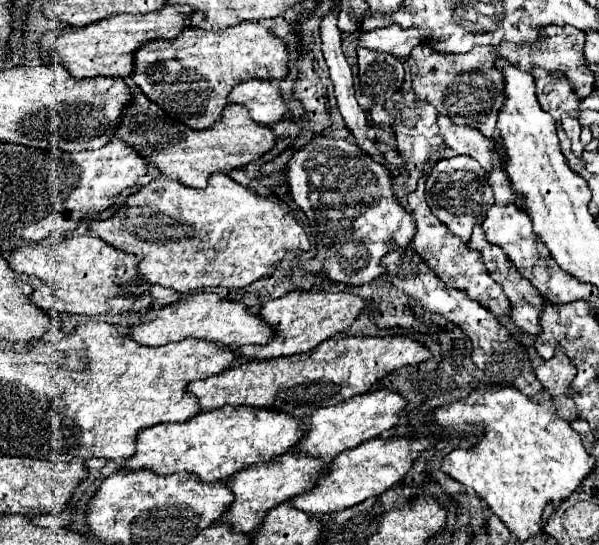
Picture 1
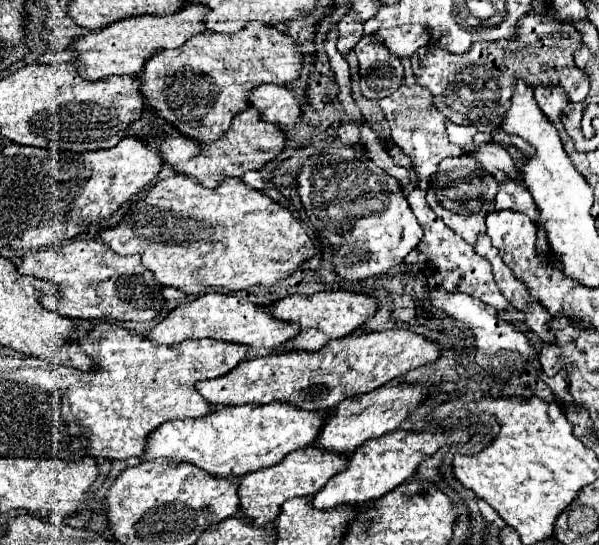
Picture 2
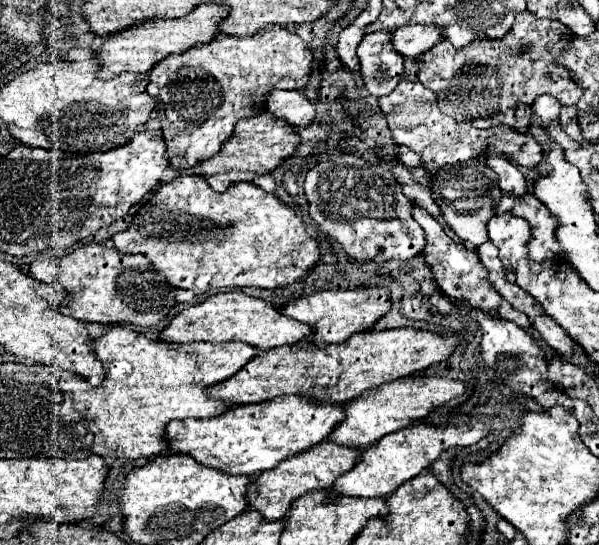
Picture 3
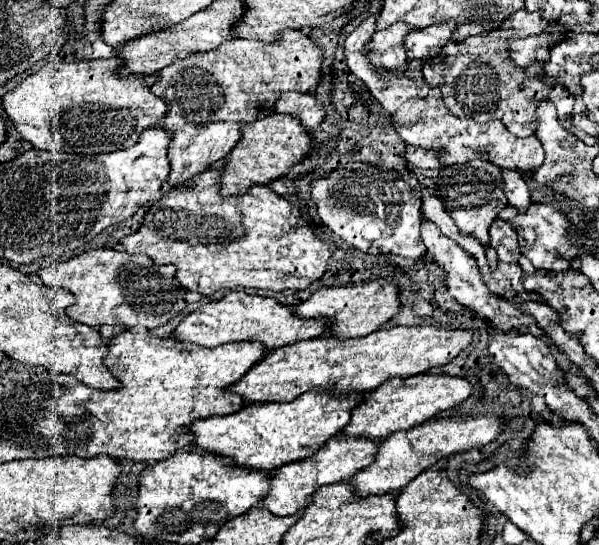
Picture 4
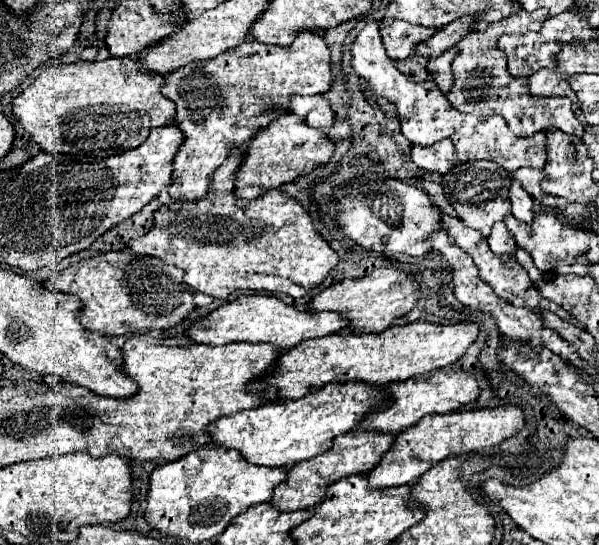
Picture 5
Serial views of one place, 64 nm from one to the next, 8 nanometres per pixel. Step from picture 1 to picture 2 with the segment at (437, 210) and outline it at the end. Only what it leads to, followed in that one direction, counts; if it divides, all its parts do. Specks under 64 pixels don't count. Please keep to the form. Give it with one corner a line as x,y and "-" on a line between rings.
472,156
448,158
438,166
438,172
430,178
426,202
444,220
448,228
460,234
468,244
474,244
478,232
486,230
486,214
494,210
494,196
498,192
496,184
498,182
494,180
494,176
484,172
484,168
480,168
480,164

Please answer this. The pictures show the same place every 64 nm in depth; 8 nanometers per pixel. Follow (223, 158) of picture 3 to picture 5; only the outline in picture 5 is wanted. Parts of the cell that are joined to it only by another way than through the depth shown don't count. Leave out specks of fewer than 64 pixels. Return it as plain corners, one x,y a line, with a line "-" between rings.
296,114
278,116
268,128
260,128
244,150
240,168
234,172
234,192
238,198
256,198
270,188
292,182
300,174
308,174
312,168
326,164
332,156
334,144
326,138
324,132
304,124
304,118

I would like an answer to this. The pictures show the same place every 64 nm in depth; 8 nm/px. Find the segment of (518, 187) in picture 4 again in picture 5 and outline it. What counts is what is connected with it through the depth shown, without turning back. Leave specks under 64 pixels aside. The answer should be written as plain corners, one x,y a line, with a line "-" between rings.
512,180
508,198
512,204
512,214
522,222
532,222
532,198
528,196
528,192
524,192
524,188
520,188
518,180

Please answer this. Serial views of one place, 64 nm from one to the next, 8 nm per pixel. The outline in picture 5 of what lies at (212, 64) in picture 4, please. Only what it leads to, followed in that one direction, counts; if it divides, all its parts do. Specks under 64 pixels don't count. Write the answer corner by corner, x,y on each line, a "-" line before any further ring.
300,32
300,36
296,36
296,40
294,40
290,46
270,46
270,44
260,44
260,42
256,42
256,40
246,40
244,44
236,46
234,50
222,52
220,56
216,56
216,58
212,58
212,60
202,60
202,62
198,60
196,64
188,64
188,66
184,66
184,68
178,68
178,72
170,72
170,74
166,76
164,88
160,88
160,92
164,92
164,96
170,98
170,100
176,104
174,126
180,128
180,132
184,132
184,140
182,140
182,144
180,144
176,156
174,156
172,184
168,186
170,198
172,198
172,200
196,200
196,198
206,196
206,192
210,190
210,184
208,184
208,182
210,182
212,172
228,158
228,152
230,152
234,146
242,148
242,146
252,138
252,134
254,134
258,128
268,126
274,118
278,118
280,114
284,114
284,112
286,112
286,106
288,106
288,98
290,98
292,94
322,94
322,92
326,92
326,90
330,88
330,84
332,84
332,74
330,74
330,50
328,50
326,42
324,42
318,34
314,34
314,32

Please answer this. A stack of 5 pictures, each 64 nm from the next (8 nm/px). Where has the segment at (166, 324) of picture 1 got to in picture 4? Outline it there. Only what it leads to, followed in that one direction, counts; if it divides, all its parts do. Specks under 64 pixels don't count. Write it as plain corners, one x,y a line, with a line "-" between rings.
232,290
220,300
206,302
200,306
200,310
194,310
184,316
184,320
174,328
172,338
178,342
192,342
200,346
220,346
226,342
260,342
268,350
282,348
300,340
310,340
318,338
326,332
326,320
302,320
296,318
290,308
278,304
274,298
264,298
264,296
250,296
242,290

